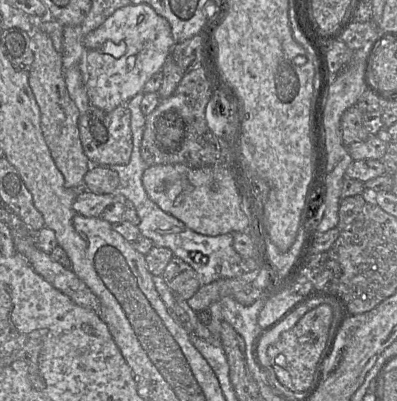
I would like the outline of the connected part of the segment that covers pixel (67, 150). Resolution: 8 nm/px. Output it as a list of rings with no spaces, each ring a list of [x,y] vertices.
[[[36,30],[29,35],[34,53],[34,61],[29,71],[29,85],[40,109],[44,139],[56,167],[63,174],[65,187],[84,189],[84,177],[92,164],[83,151],[78,127],[80,112],[66,87],[62,55],[56,51],[52,39],[45,32]]]

